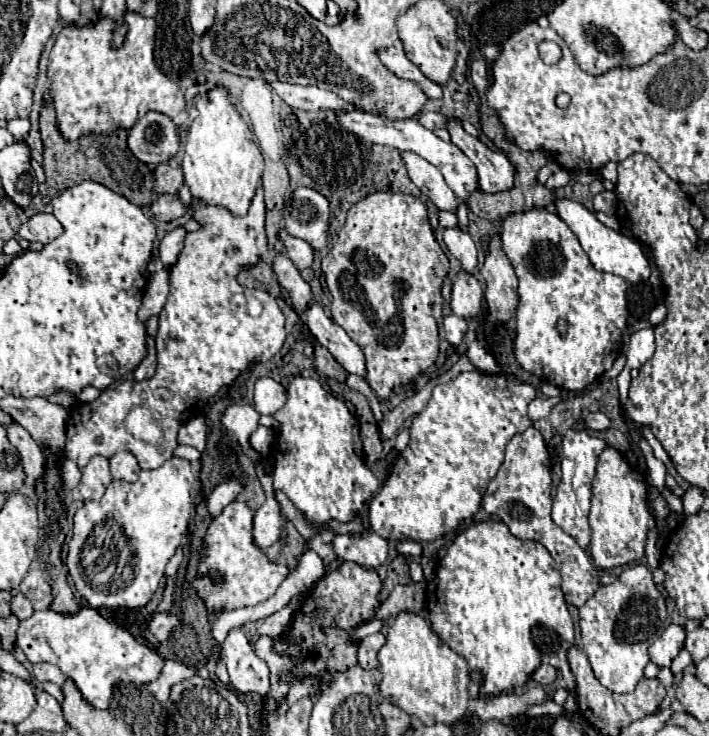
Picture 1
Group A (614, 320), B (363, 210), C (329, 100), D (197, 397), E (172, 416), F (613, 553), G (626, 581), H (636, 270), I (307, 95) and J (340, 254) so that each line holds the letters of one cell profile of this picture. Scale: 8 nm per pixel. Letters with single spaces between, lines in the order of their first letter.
A
B J
C I
D E
F
G
H

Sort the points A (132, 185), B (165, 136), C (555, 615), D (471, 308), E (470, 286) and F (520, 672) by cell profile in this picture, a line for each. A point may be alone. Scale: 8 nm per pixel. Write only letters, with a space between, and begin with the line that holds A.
A
B
C F
D E

